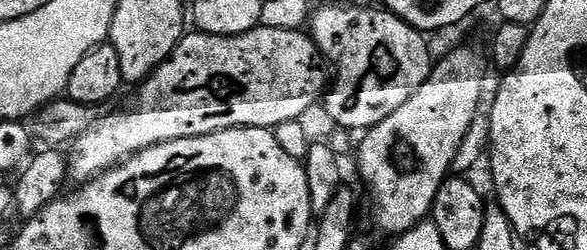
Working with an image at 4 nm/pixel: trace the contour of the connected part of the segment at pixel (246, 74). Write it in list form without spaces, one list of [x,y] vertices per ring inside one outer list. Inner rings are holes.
[[[258,25],[257,29],[248,30],[245,34],[228,36],[186,33],[173,49],[173,55],[140,83],[137,103],[130,110],[121,110],[118,114],[106,113],[90,130],[71,143],[70,150],[73,151],[69,154],[69,174],[77,184],[84,184],[155,144],[180,138],[198,138],[236,126],[276,128],[287,120],[304,119],[304,114],[316,102],[318,105],[327,89],[326,71],[321,71],[317,62],[317,46],[312,37],[301,30],[280,30]]]

